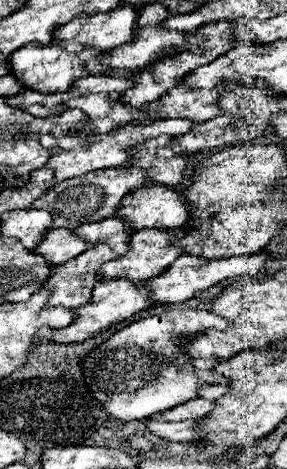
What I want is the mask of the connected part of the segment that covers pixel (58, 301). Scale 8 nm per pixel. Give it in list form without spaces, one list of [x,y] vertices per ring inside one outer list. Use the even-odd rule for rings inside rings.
[[[92,245],[64,265],[56,265],[42,285],[50,291],[48,307],[76,307],[76,289],[88,287],[100,265],[112,261],[112,257],[116,255],[106,245]]]

